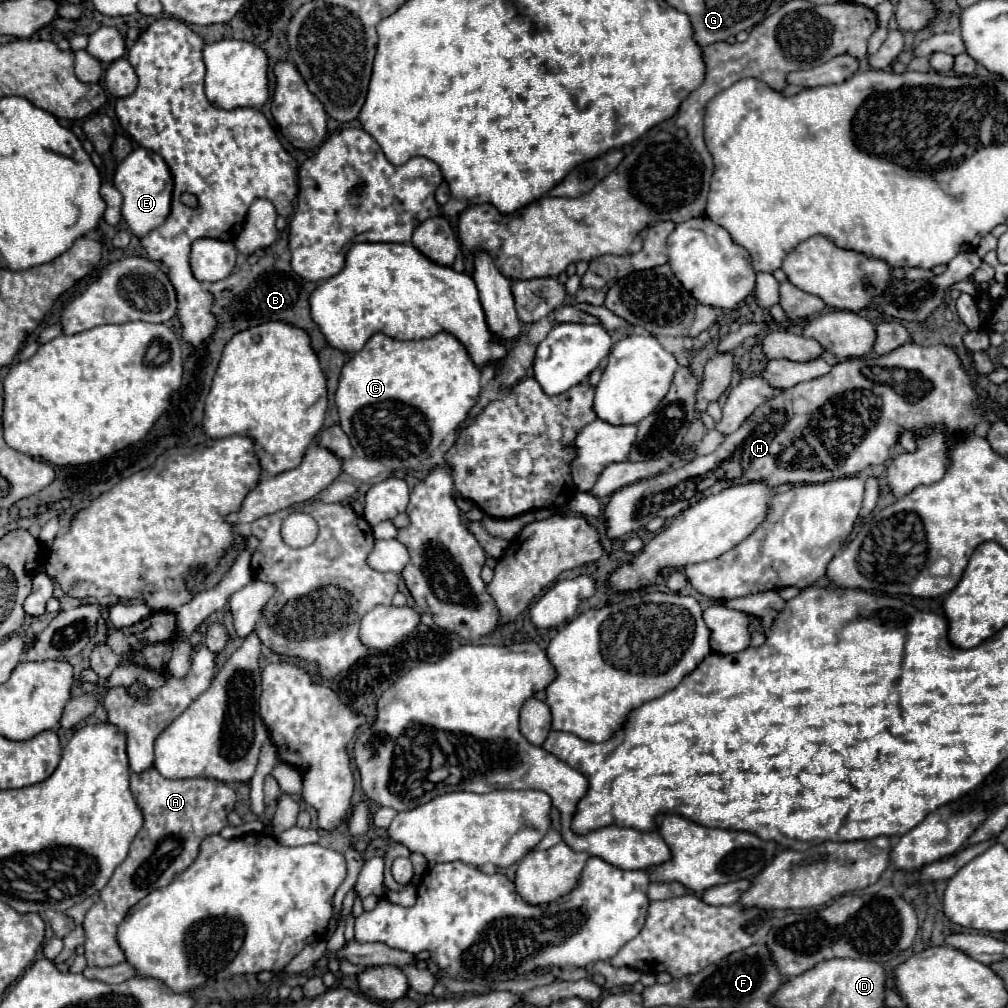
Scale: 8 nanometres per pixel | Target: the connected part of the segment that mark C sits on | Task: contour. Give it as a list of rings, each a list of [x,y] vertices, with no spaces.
[[[447,331],[429,339],[397,341],[383,333],[375,333],[361,353],[357,353],[341,371],[335,403],[339,409],[341,429],[351,439],[359,457],[379,461],[389,471],[409,471],[425,461],[443,439],[461,427],[469,409],[481,391],[481,367],[477,367],[465,345]]]

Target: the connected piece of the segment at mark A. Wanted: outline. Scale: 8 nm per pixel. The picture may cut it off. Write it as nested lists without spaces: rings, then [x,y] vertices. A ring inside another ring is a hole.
[[[155,767],[131,773],[131,791],[143,811],[143,827],[131,843],[127,859],[115,869],[109,883],[101,889],[101,899],[95,903],[85,919],[85,959],[89,967],[111,967],[125,961],[117,943],[117,927],[127,911],[151,891],[169,885],[183,873],[197,857],[199,845],[205,837],[219,833],[227,825],[227,815],[235,805],[235,791],[223,781],[195,777],[195,779],[167,779]]]

